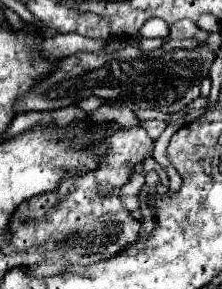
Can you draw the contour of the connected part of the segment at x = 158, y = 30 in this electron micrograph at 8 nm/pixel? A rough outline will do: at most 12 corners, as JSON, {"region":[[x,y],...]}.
{"region":[[150,18],[140,28],[142,38],[168,38],[168,24]]}

